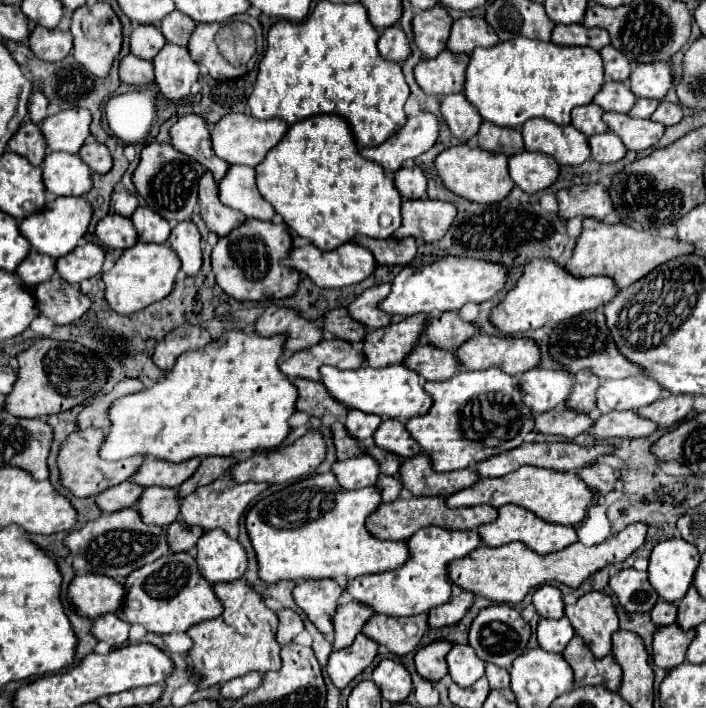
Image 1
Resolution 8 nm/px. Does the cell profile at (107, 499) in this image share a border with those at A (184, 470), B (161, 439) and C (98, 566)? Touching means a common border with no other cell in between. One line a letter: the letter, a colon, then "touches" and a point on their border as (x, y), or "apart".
A: touches (136, 484)
B: apart
C: touches (117, 510)

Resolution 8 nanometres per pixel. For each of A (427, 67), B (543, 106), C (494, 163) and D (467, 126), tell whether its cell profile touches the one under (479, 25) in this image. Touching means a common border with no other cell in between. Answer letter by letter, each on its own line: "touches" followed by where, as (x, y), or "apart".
A: touches (457, 52)
B: touches (483, 47)
C: apart
D: apart

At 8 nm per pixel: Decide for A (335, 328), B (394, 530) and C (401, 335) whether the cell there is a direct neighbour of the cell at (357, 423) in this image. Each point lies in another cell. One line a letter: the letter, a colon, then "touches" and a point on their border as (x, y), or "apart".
A: apart
B: apart
C: apart

